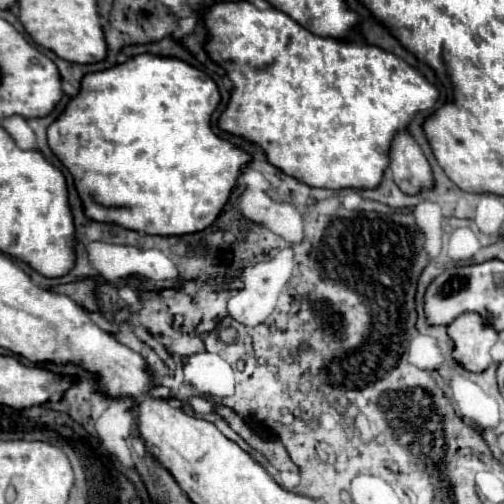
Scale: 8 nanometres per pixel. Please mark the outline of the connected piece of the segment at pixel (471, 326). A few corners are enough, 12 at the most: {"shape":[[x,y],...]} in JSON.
{"shape":[[467,312],[447,326],[453,360],[485,372],[497,330]]}

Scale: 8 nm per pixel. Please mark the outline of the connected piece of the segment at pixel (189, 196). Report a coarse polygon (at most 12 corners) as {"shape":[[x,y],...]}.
{"shape":[[139,54],[47,130],[85,214],[181,236],[249,152],[215,80]]}

